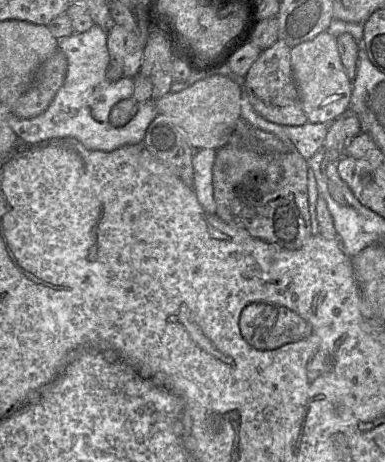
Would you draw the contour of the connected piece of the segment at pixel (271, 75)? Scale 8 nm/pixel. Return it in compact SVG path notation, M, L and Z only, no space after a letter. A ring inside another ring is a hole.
M278 39L271 47L263 50L245 76L245 85L249 100L255 111L263 118L280 125L299 126L308 122L296 88L291 67L291 47Z

